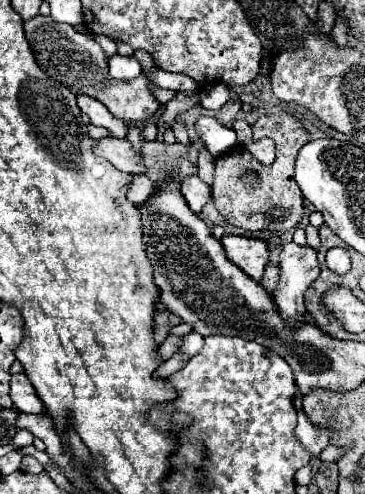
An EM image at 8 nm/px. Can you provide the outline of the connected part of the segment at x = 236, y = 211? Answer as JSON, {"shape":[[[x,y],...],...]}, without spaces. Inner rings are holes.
{"shape":[[[283,112],[282,114],[265,114],[262,115],[252,126],[252,137],[255,141],[268,137],[272,138],[276,145],[276,158],[271,166],[264,166],[258,160],[253,158],[251,152],[245,150],[241,144],[237,144],[233,150],[229,150],[223,156],[215,158],[215,182],[213,182],[213,202],[217,206],[217,210],[223,214],[223,218],[237,226],[243,228],[247,232],[255,232],[255,230],[271,230],[271,232],[287,232],[291,228],[295,228],[301,218],[303,218],[303,196],[299,194],[297,182],[293,180],[293,166],[299,149],[303,148],[303,144],[309,142],[309,132],[305,130],[305,126],[293,116]],[[245,172],[253,172],[257,176],[257,180],[253,184],[245,184],[243,182],[243,174]]]}

